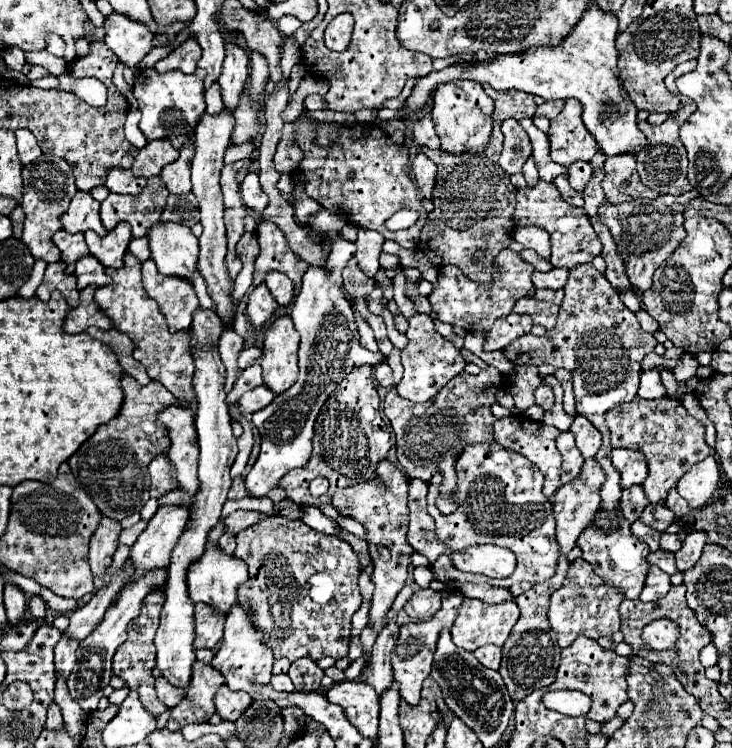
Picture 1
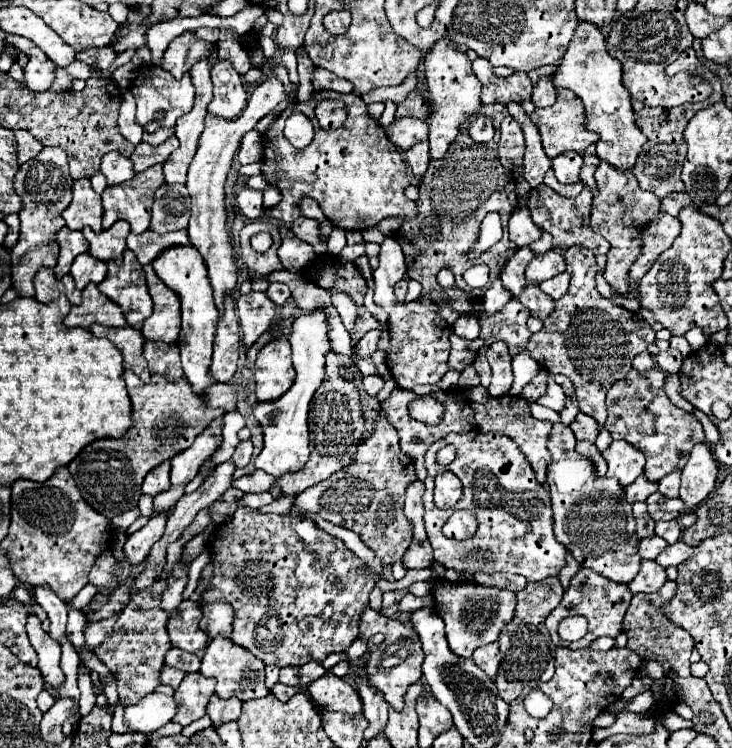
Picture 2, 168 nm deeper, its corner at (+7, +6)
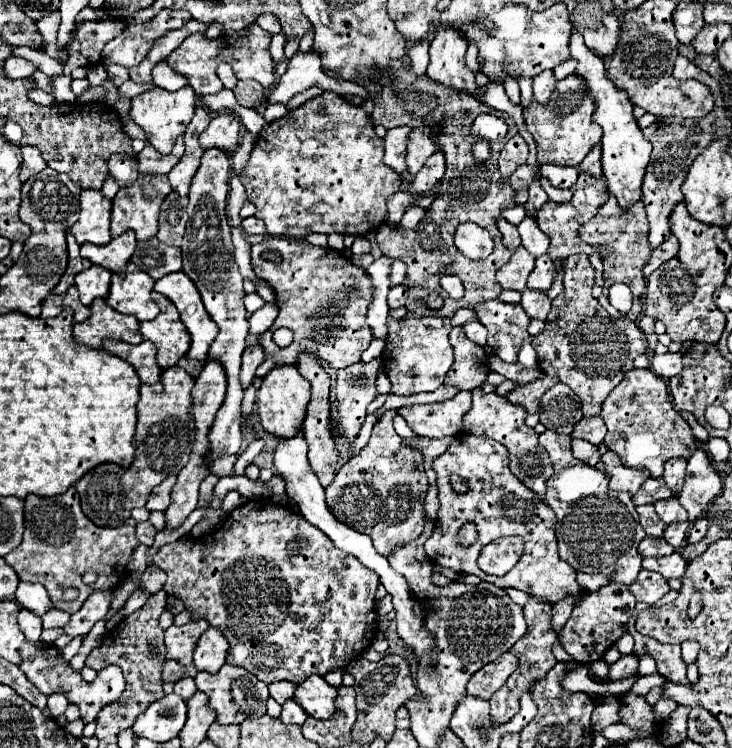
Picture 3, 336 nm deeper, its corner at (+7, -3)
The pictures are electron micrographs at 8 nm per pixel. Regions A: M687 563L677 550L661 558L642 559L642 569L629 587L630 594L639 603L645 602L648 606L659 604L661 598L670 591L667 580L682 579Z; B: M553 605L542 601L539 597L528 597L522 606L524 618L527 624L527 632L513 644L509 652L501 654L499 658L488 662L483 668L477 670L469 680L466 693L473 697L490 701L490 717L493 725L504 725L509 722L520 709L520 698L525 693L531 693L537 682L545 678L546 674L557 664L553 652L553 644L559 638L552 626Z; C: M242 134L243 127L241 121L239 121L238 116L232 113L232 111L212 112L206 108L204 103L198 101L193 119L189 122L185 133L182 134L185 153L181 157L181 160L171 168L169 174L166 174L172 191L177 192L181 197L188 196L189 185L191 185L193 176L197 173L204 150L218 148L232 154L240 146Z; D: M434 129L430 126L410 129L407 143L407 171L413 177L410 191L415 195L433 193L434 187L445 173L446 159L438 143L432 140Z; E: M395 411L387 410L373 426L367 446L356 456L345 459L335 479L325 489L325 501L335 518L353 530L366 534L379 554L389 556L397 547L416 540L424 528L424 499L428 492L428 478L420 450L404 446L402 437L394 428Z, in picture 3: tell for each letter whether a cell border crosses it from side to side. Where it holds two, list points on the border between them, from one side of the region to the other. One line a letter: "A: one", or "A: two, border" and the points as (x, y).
A: two, border (642, 569), (657, 571), (666, 580)
B: two, border (509, 652), (517, 658), (516, 667), (490, 700)
C: two, border (213, 112), (210, 120), (199, 135), (200, 145), (204, 149)
D: two, border (438, 149), (426, 160), (414, 177)
E: one

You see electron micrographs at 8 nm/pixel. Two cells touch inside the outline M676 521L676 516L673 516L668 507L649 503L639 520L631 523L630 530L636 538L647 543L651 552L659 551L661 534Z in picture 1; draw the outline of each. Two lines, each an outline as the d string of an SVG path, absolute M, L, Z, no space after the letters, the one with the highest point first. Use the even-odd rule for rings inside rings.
M649 503L642 511L639 521L644 522L644 525L648 525L648 527L652 526L653 529L662 534L669 525L677 521L677 518L673 516L665 505Z
M639 520L631 523L630 530L636 538L647 543L651 552L659 551L659 542L661 539L659 531L653 529L652 526L648 527L648 525L644 525L644 522L640 522Z

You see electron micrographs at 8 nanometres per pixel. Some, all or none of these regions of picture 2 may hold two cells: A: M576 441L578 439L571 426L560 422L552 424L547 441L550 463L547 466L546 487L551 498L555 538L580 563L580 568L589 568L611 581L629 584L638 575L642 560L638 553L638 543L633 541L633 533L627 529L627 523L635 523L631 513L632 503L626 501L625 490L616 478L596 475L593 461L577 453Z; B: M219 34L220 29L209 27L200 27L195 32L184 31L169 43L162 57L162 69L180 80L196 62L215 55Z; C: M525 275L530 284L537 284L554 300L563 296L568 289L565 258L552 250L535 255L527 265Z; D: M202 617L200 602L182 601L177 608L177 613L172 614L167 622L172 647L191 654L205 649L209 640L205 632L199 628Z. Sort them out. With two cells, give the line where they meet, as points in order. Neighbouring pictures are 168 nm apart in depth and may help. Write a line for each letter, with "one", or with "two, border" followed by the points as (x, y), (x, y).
A: one
B: two, border (194, 32), (199, 38), (215, 44)
C: two, border (565, 272), (560, 272), (548, 279), (542, 280), (537, 285)
D: one

